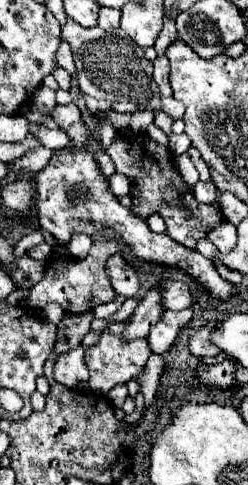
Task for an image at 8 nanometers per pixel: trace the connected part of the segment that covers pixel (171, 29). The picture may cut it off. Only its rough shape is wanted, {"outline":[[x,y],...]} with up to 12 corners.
{"outline":[[163,18],[163,30],[157,36],[155,50],[165,54],[167,46],[177,42],[175,20]]}

